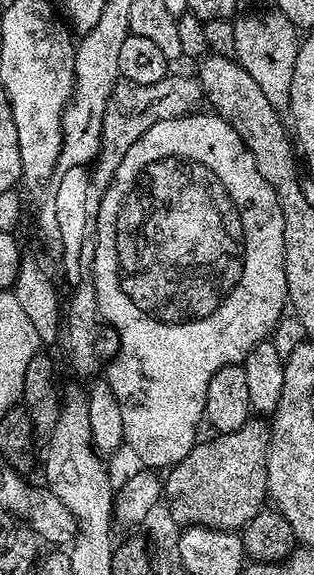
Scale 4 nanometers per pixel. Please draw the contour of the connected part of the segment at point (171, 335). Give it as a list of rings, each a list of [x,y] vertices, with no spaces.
[[[198,115],[173,116],[171,120],[157,121],[128,150],[103,196],[103,201],[100,202],[95,246],[95,292],[101,319],[114,327],[120,336],[119,352],[109,361],[110,369],[104,372],[104,376],[110,381],[112,394],[116,394],[116,402],[120,402],[120,415],[124,417],[124,434],[128,448],[151,470],[169,470],[194,449],[199,439],[198,423],[203,423],[206,414],[208,382],[212,382],[212,374],[229,364],[242,364],[249,352],[270,336],[269,332],[277,326],[282,311],[287,311],[288,308],[284,274],[284,214],[280,210],[276,190],[264,180],[264,174],[260,174],[260,170],[256,168],[256,158],[252,158],[240,134],[236,134],[236,130],[223,116]]]

